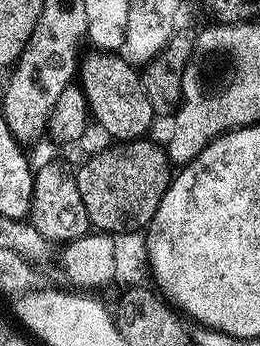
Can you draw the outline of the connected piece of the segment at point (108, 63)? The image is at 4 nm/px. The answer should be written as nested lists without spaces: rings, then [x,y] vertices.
[[[88,52],[81,61],[81,88],[87,96],[94,124],[99,124],[116,142],[146,138],[150,134],[147,132],[151,124],[156,124],[157,118],[149,103],[149,95],[145,95],[140,70],[121,55],[114,52]]]

